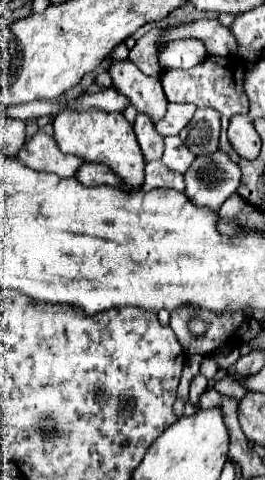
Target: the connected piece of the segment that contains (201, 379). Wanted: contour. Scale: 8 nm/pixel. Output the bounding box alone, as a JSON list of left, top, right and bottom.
[190,375,208,411]

